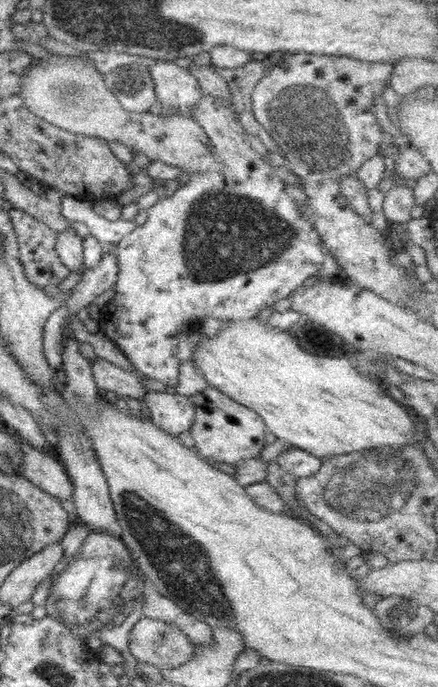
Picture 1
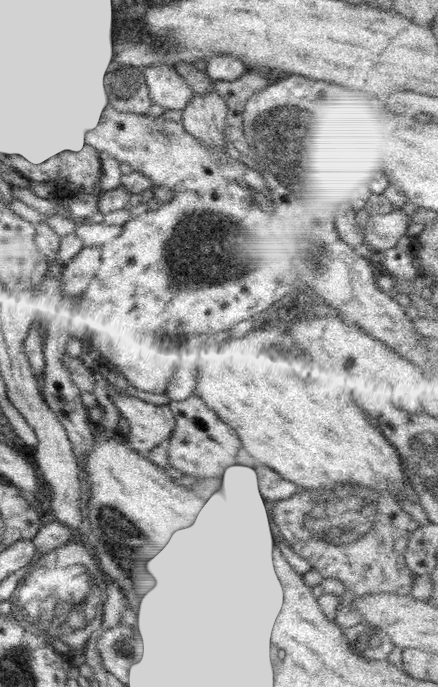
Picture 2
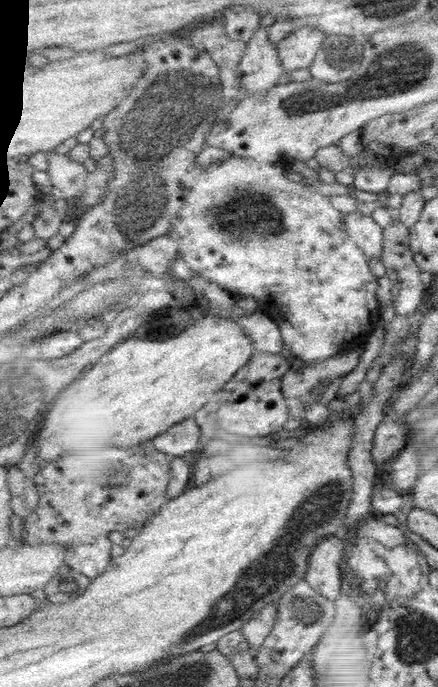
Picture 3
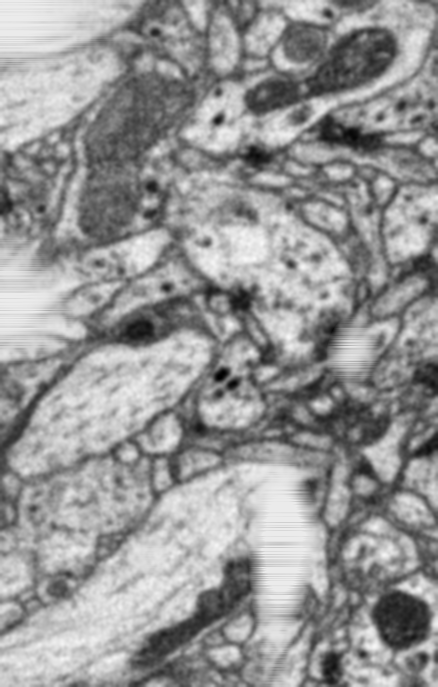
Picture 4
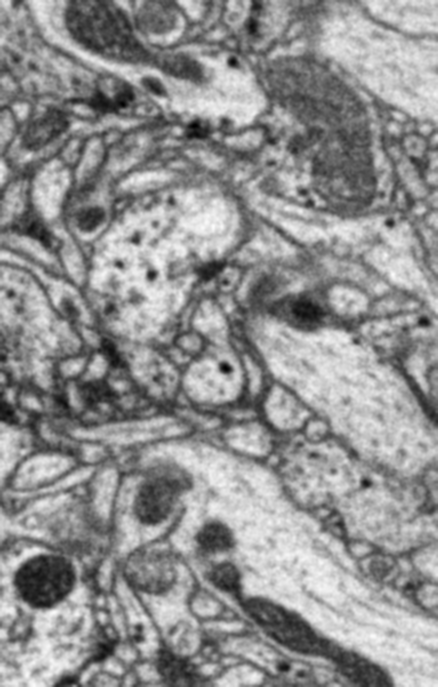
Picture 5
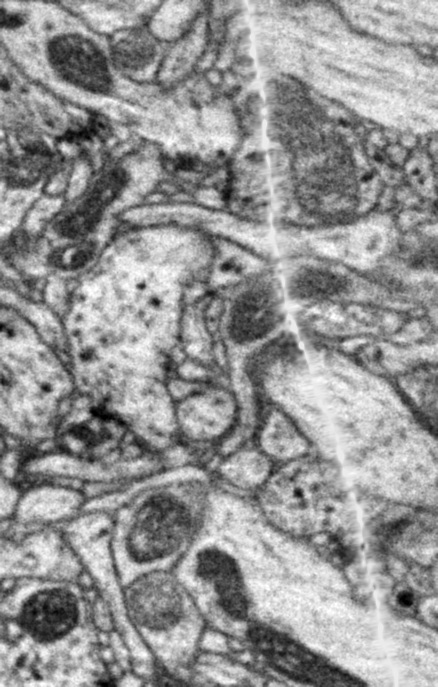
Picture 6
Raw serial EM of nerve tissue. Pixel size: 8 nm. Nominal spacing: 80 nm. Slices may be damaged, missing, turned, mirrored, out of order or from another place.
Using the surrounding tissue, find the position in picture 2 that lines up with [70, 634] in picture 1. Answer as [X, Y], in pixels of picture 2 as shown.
[31, 636]

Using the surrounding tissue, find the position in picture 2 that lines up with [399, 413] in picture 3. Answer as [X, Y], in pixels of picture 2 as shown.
[54, 441]

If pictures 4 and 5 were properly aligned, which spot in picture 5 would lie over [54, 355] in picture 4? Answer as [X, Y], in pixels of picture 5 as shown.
[393, 335]

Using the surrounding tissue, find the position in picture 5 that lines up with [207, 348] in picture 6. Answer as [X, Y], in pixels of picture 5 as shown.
[217, 316]

